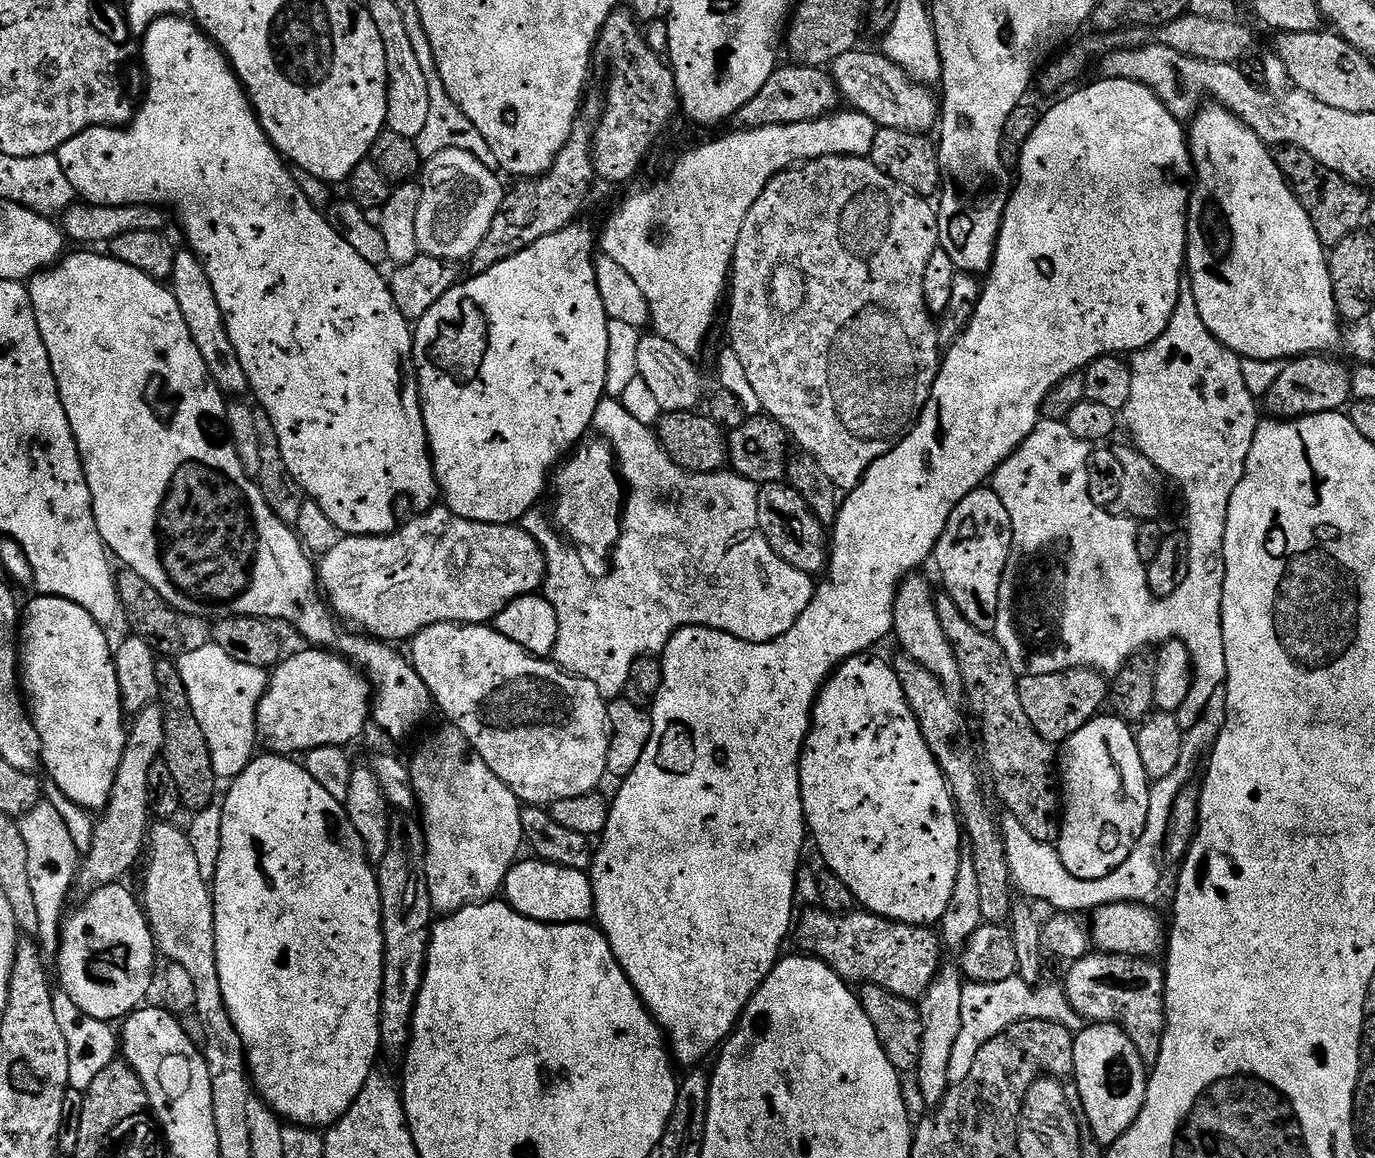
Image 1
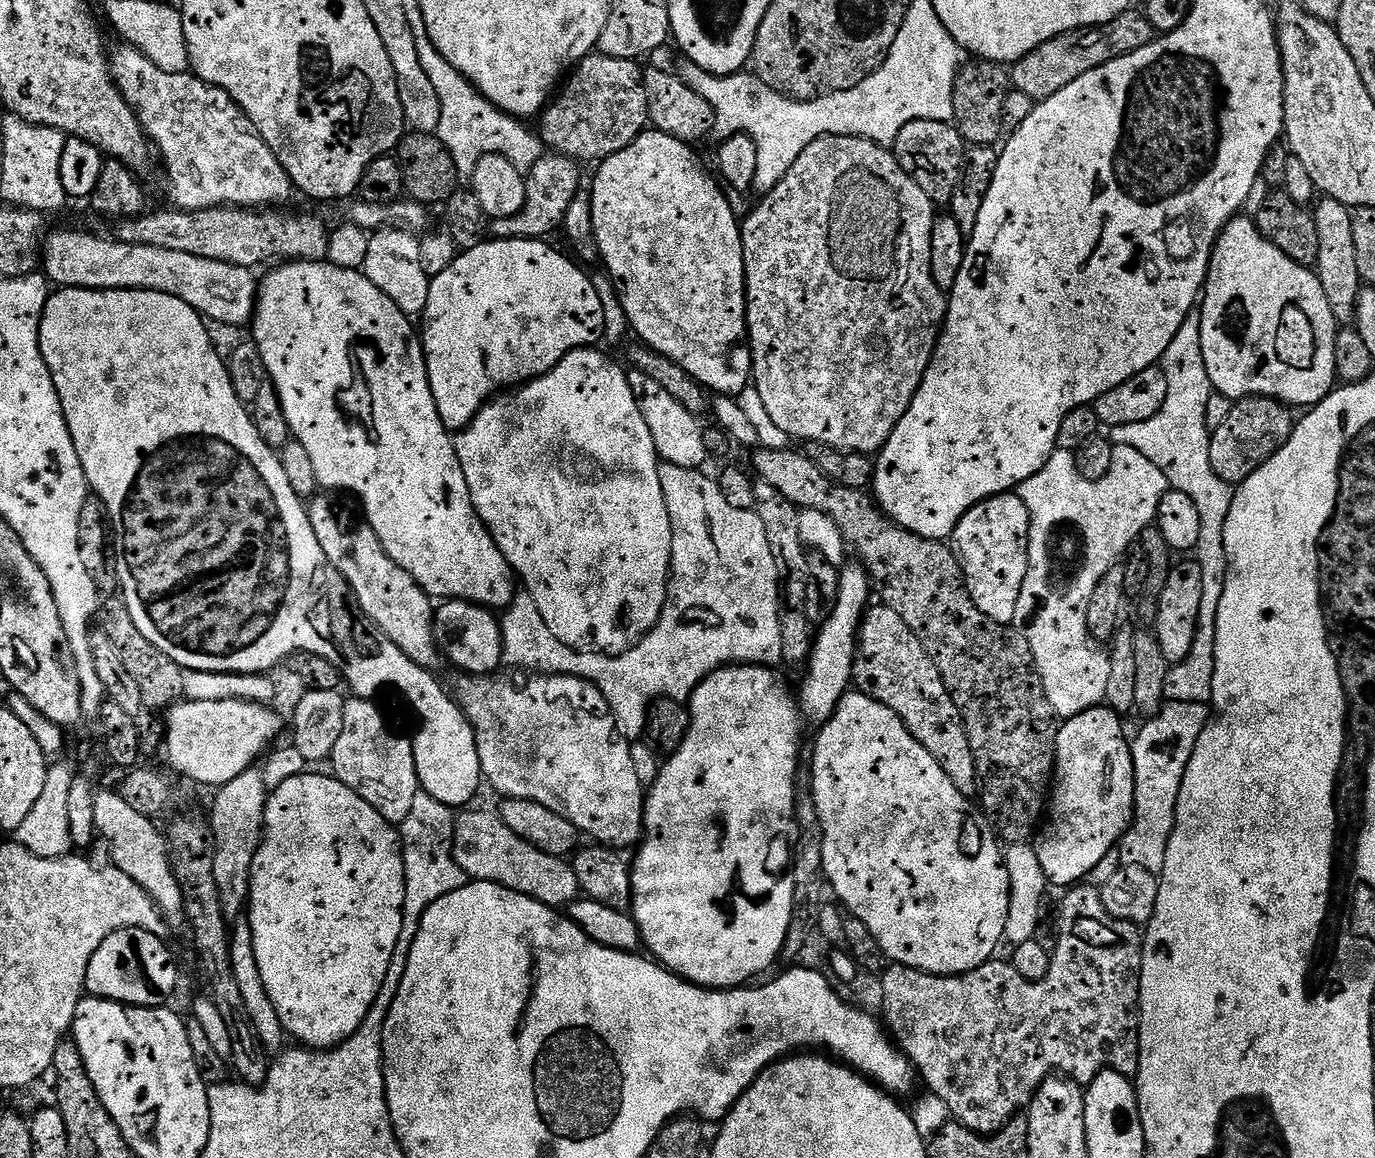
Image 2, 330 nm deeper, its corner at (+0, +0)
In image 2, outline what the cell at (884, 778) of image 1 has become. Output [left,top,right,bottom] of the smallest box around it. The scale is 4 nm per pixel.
[812,690,1010,976]

